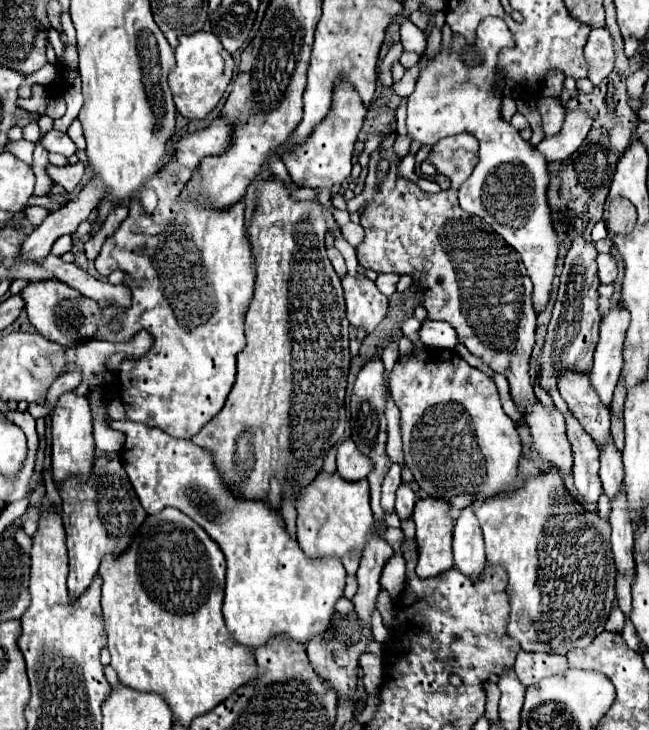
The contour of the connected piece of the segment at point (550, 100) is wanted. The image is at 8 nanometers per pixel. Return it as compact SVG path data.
M542 97L538 99L538 111L542 115L542 127L546 137L556 135L562 127L562 121L566 117L566 107L562 105L560 97Z

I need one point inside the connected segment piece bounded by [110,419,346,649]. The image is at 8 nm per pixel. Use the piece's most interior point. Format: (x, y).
(271, 587)

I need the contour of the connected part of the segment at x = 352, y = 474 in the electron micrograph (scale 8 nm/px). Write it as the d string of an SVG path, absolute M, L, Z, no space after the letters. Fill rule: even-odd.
M346 439L340 443L336 465L338 465L338 473L346 481L364 479L374 469L374 463L366 455L360 453L360 449L356 447L356 443L352 439Z

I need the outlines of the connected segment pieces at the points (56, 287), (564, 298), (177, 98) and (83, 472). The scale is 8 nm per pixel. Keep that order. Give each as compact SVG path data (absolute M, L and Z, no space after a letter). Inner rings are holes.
M46 279L46 281L28 283L20 295L26 303L24 309L28 313L30 323L46 339L50 339L58 345L70 347L74 343L86 343L94 337L100 317L102 317L102 309L96 305L96 301L84 297L80 291L64 285L58 279Z
M576 237L572 247L564 259L564 269L560 275L558 299L554 303L552 321L548 325L546 343L540 353L540 383L544 389L556 387L560 371L574 369L574 371L590 371L592 359L598 343L598 329L600 329L600 311L598 311L598 267L596 267L598 251L592 241L584 237Z
M198 31L194 35L180 37L176 49L176 67L168 77L176 109L186 119L204 119L222 99L234 71L232 55L220 45L218 37L210 31Z
M68 391L58 397L58 403L52 411L52 469L54 481L62 483L72 475L88 477L94 465L94 437L92 437L92 415L86 397Z

